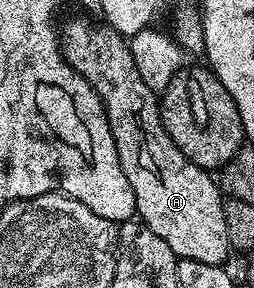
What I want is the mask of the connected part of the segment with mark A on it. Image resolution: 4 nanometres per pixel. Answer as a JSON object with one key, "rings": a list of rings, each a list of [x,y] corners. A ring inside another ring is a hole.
{"rings":[[[80,16],[60,26],[61,53],[68,65],[80,77],[87,79],[87,83],[91,83],[105,108],[123,175],[127,175],[127,183],[131,183],[131,191],[135,191],[136,216],[142,225],[155,231],[155,235],[159,235],[159,239],[163,239],[163,243],[171,247],[178,259],[224,266],[229,253],[231,254],[231,246],[227,235],[225,201],[214,174],[191,163],[191,159],[187,159],[187,155],[183,155],[183,151],[179,151],[179,147],[175,147],[175,143],[167,135],[161,122],[158,94],[143,81],[142,75],[139,75],[130,42],[116,33],[110,25],[98,23],[93,26],[88,16]]]}

